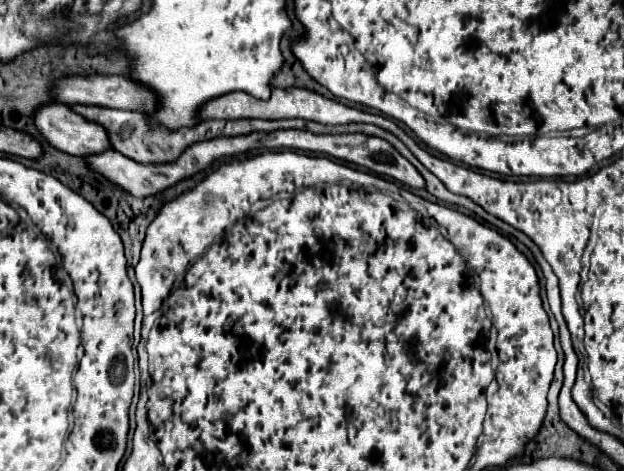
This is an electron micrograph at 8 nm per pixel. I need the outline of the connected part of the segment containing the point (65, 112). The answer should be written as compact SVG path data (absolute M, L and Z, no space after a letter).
M67 104L41 108L37 128L55 148L67 154L93 156L111 148L107 130L101 124L79 116Z

